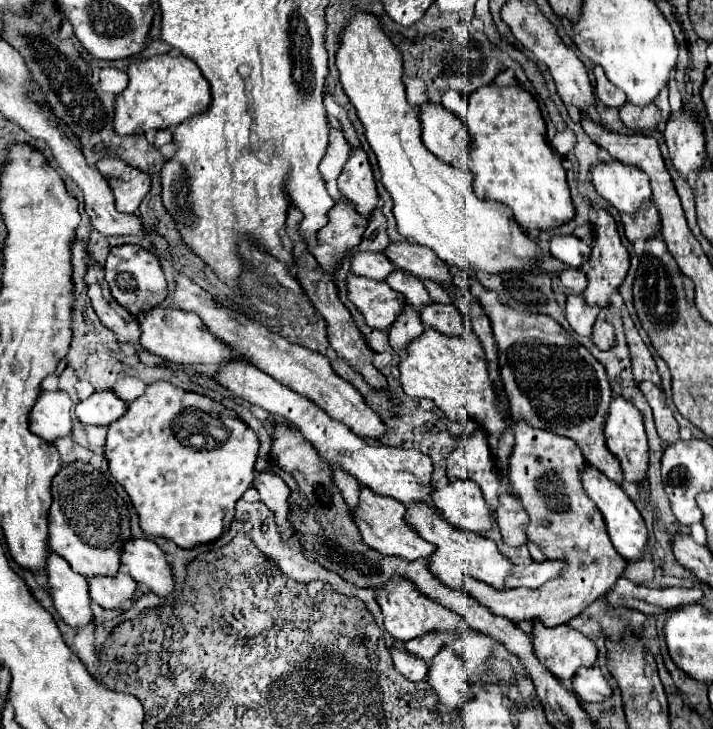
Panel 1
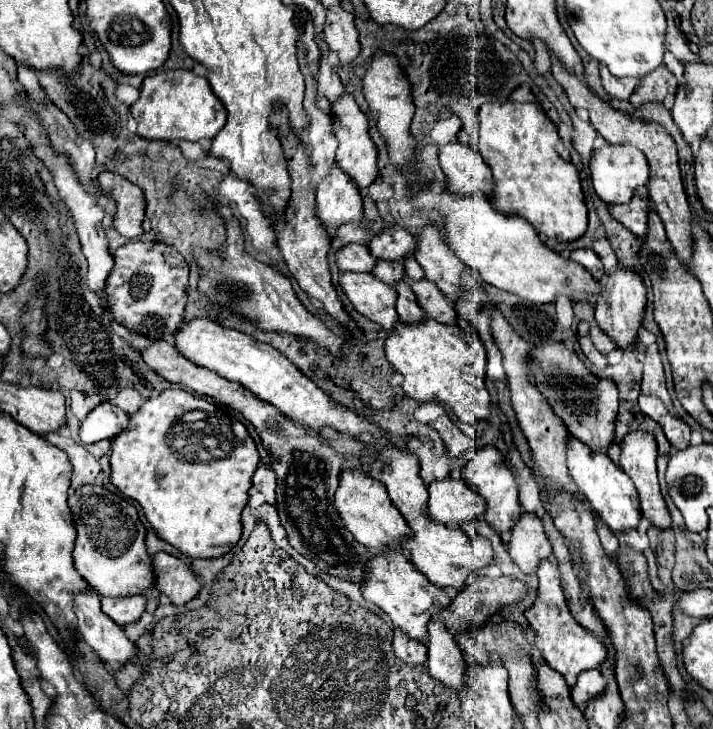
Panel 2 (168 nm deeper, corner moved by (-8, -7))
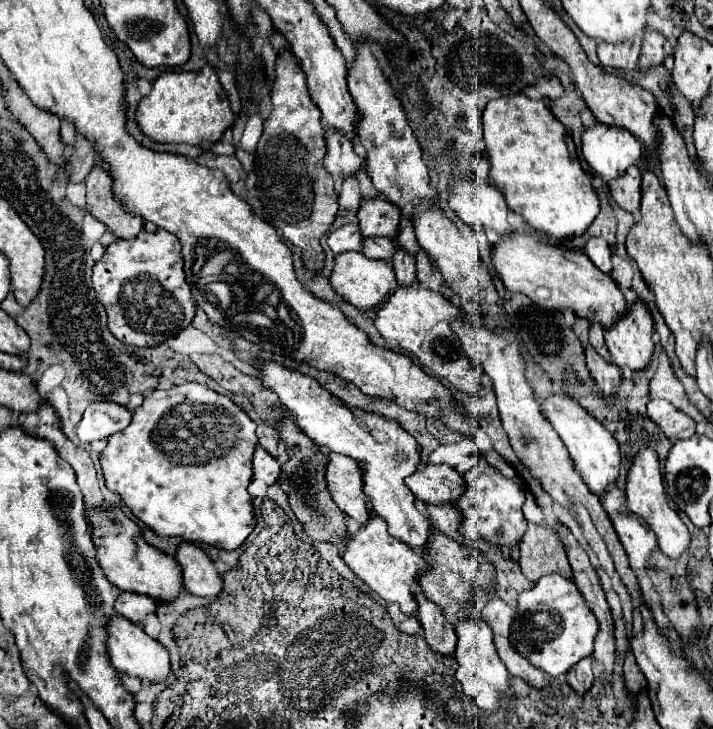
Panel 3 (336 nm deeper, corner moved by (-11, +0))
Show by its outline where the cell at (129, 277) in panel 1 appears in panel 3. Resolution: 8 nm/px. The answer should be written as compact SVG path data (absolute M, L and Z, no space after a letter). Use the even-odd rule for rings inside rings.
M157 229L155 233L141 231L133 239L117 239L111 245L107 245L105 255L93 267L91 279L93 279L95 295L107 311L109 331L125 345L155 347L155 345L171 339L173 335L177 335L195 317L197 307L191 299L191 287L185 281L179 239L165 229Z

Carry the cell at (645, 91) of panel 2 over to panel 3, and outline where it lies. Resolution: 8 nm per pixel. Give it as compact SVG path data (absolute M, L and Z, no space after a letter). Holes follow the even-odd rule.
M651 27L645 29L643 35L643 47L641 47L641 57L639 57L639 67L649 69L653 65L669 65L673 59L673 47L671 43Z

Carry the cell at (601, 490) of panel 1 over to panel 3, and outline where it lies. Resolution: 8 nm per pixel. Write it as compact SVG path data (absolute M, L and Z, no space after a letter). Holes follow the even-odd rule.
M561 395L547 397L541 403L541 413L561 435L561 441L565 443L575 469L595 495L603 493L609 483L615 483L615 479L619 477L619 461L621 461L619 445L613 439L613 435L595 417L591 417L575 399Z

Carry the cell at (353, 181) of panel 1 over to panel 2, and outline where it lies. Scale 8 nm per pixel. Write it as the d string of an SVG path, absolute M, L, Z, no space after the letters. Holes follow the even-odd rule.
M344 94L334 106L332 106L332 122L334 122L334 134L340 142L338 150L336 150L336 164L340 170L344 170L352 182L358 186L358 190L368 188L370 184L374 184L380 178L380 168L376 164L376 146L368 136L368 120L366 116L360 112L358 104L354 102L354 98L350 94Z

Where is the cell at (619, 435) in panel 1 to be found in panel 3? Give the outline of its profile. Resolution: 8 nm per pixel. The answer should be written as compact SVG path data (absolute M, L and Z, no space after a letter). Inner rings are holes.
M651 447L641 449L641 453L637 455L637 459L629 471L629 477L627 477L627 509L629 509L629 513L641 517L653 529L653 533L657 535L657 541L659 541L659 549L669 559L679 559L681 553L685 553L689 549L689 541L691 541L689 531L685 527L685 523L679 519L679 515L667 503L657 453Z

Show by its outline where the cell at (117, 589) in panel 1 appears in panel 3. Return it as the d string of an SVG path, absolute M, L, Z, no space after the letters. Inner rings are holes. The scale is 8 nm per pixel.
M123 591L115 601L115 611L119 615L123 615L125 619L133 621L135 625L141 625L147 615L157 611L157 603L151 597L143 597L143 595Z

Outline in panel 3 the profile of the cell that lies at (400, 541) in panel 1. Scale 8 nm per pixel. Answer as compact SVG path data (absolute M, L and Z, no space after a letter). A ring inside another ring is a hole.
M329 453L325 481L335 505L363 525L369 517L369 509L363 493L363 481L359 477L359 463L351 461L347 455Z

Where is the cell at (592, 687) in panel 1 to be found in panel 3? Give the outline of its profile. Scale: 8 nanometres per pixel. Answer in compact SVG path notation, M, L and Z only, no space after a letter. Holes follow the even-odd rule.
M557 575L541 577L533 589L523 591L517 599L517 617L511 625L511 643L513 647L537 669L543 669L551 677L561 677L569 669L567 683L577 693L587 693L593 687L593 671L591 659L593 641L597 635L597 619L591 609L585 605L583 595L575 587L571 579L563 579ZM547 611L553 613L547 619ZM583 659L583 661L581 661ZM581 661L579 665L575 665ZM573 665L573 667L571 667Z

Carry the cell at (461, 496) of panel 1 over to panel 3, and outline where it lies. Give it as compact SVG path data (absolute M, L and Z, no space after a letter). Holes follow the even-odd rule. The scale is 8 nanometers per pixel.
M425 465L405 479L415 497L429 503L457 503L465 491L463 477L449 465Z

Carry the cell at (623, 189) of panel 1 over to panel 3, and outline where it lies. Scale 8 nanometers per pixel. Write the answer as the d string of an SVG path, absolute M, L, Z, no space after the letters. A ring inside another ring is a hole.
M595 123L583 129L581 151L591 169L605 179L613 179L639 163L643 145L623 127Z

